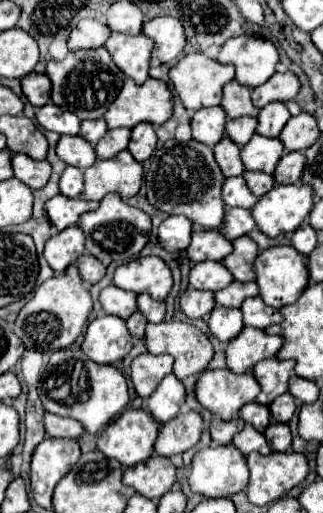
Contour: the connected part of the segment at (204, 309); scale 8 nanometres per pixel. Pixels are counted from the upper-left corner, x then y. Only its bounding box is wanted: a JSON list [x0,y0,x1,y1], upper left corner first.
[180,288,216,320]

